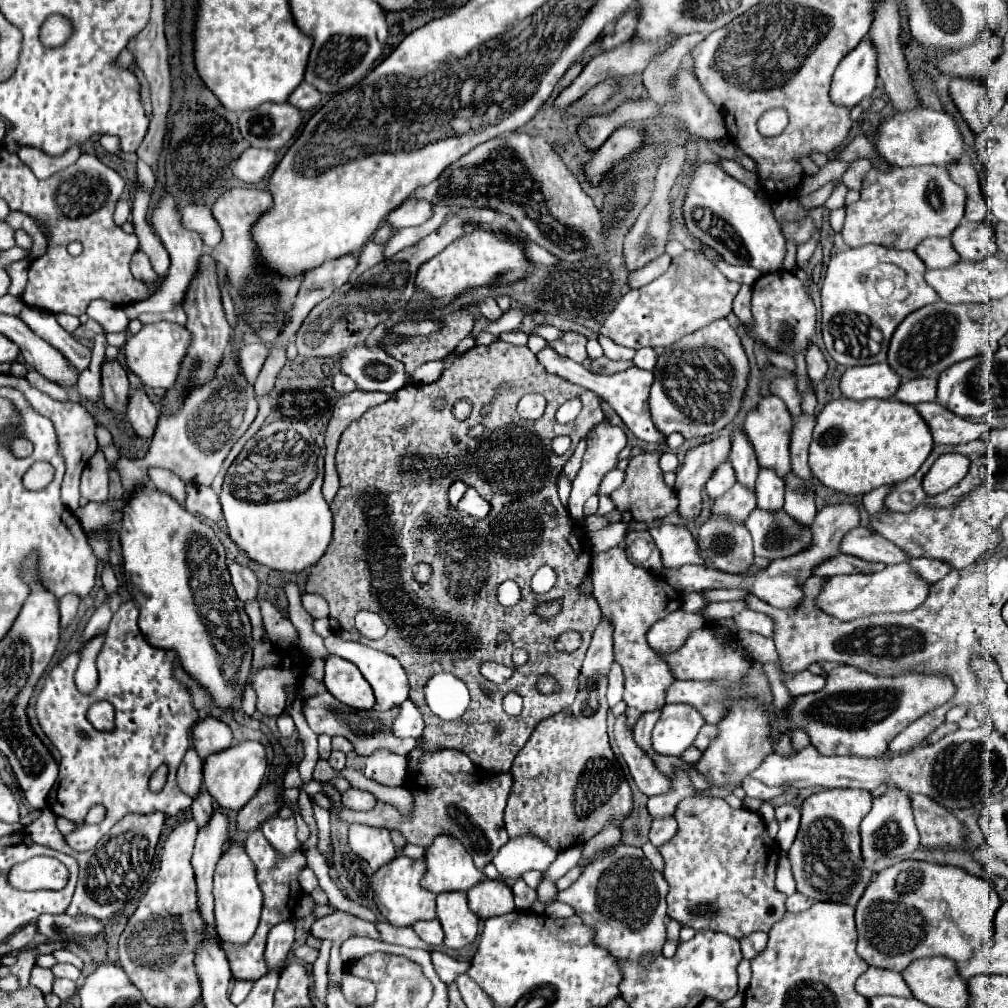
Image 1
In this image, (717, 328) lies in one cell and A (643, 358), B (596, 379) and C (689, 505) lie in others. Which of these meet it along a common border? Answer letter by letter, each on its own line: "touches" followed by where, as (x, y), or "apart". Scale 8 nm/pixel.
A: touches (656, 360)
B: touches (649, 407)
C: touches (712, 435)

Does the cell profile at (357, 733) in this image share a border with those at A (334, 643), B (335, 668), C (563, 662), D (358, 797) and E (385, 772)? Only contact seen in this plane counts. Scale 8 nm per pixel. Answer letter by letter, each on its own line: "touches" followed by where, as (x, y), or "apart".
A: touches (385, 710)
B: touches (345, 703)
C: touches (411, 749)
D: apart
E: touches (387, 750)

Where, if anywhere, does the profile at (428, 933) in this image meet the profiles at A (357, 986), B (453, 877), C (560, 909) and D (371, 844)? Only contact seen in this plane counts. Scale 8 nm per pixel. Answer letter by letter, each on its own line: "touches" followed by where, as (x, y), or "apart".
A: apart
B: apart
C: apart
D: apart

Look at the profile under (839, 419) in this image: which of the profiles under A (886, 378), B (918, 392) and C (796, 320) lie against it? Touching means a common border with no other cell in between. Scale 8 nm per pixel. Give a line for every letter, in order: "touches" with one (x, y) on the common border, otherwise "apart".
A: touches (867, 398)
B: touches (903, 402)
C: apart

